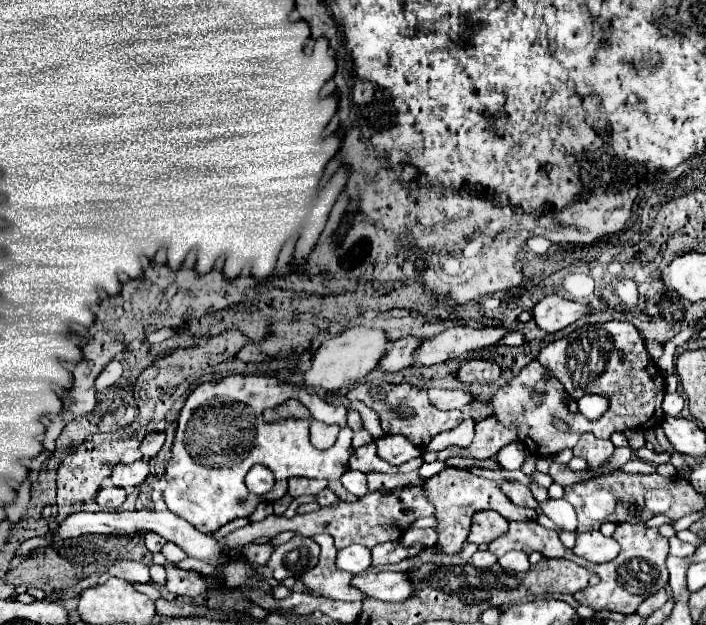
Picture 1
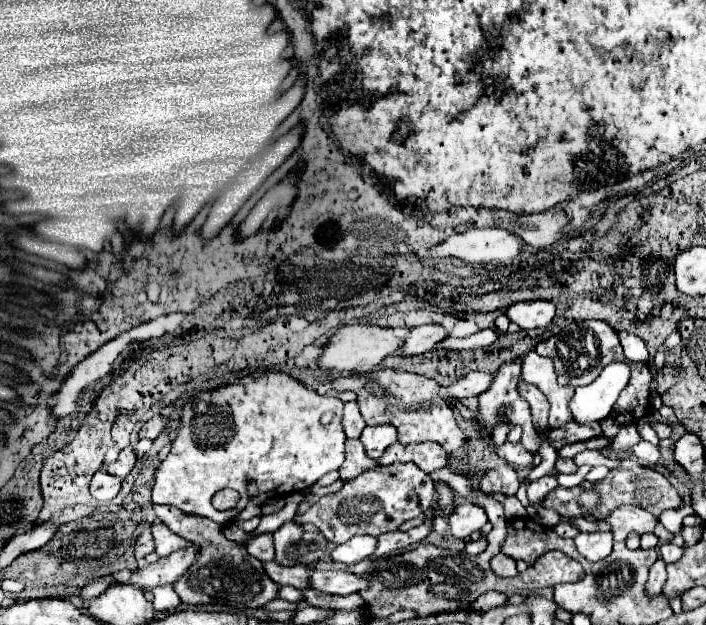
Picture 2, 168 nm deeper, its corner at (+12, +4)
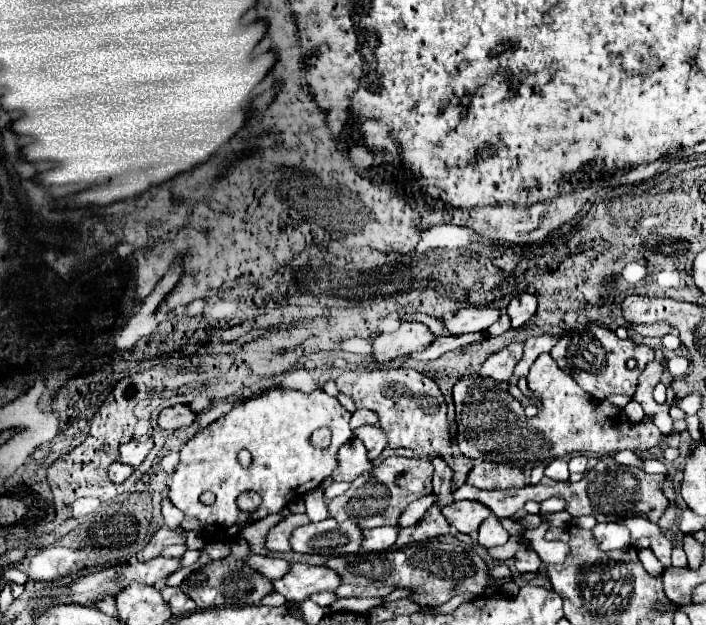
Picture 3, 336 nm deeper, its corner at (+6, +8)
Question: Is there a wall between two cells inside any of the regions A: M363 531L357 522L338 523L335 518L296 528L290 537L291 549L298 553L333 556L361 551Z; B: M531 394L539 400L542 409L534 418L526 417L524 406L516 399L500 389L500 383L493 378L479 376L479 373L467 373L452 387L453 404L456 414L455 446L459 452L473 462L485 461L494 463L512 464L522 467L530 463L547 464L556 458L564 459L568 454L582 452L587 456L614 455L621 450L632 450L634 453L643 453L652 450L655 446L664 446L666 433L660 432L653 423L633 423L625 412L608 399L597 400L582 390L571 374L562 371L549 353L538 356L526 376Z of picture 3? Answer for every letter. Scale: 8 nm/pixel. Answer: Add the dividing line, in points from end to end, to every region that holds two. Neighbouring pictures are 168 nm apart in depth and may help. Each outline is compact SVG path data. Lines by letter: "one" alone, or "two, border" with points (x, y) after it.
A: one
B: one

